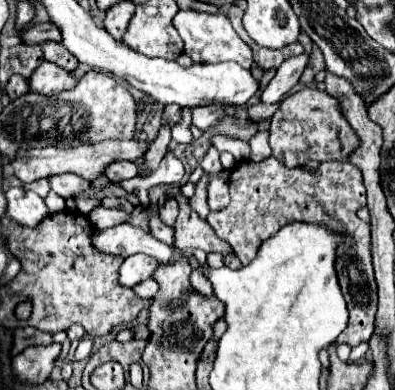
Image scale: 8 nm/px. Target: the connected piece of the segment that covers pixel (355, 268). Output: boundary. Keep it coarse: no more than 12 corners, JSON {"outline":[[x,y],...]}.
{"outline":[[240,161],[232,201],[206,221],[248,265],[290,221],[346,237],[338,281],[350,319],[336,343],[374,333],[362,173]]}

